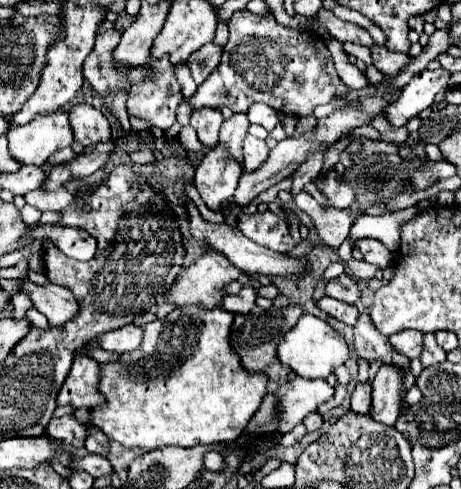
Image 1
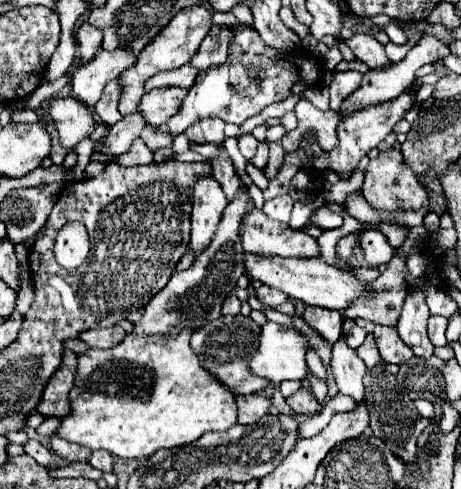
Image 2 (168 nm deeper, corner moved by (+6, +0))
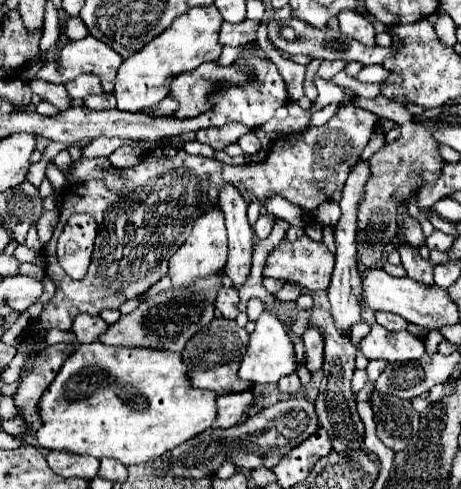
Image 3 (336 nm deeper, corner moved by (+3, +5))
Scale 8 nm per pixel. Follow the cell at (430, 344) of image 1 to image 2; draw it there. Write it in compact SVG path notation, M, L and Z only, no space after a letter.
M413 289L407 293L403 303L403 313L397 323L399 337L407 343L407 347L413 349L417 357L431 357L433 355L433 343L425 335L427 319L429 319L429 307L425 303L425 295L421 289Z

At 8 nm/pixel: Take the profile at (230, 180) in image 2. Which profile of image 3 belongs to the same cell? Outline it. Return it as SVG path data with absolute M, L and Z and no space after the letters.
M226 184L220 190L218 200L226 216L226 228L228 228L226 272L234 280L236 288L240 288L240 284L250 274L250 264L252 264L252 230L246 218L248 204L244 202L240 190L232 184Z

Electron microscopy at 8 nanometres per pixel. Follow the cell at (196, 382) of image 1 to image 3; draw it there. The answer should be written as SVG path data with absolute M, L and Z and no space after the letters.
M92 342L92 344L80 344L78 350L74 350L72 356L68 356L68 360L62 364L60 374L56 376L56 380L50 384L50 388L44 392L42 400L40 400L40 418L42 418L42 428L36 432L38 442L44 448L50 450L68 450L74 454L86 454L86 456L94 456L94 458L116 458L120 460L124 466L130 464L142 464L148 460L154 460L166 452L170 452L172 448L176 448L178 444L194 438L196 434L208 430L214 422L216 422L216 398L218 394L212 394L212 390L196 390L192 386L192 382L188 382L188 366L184 366L184 360L180 358L180 354L172 354L170 350L152 350L152 348L128 348L128 346L104 346L102 342Z

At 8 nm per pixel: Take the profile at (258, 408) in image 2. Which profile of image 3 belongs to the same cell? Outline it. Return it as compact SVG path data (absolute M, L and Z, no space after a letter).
M236 392L236 394L224 394L216 400L218 404L218 420L212 428L222 426L222 428L230 428L236 426L242 416L246 414L248 406L254 402L252 392Z

